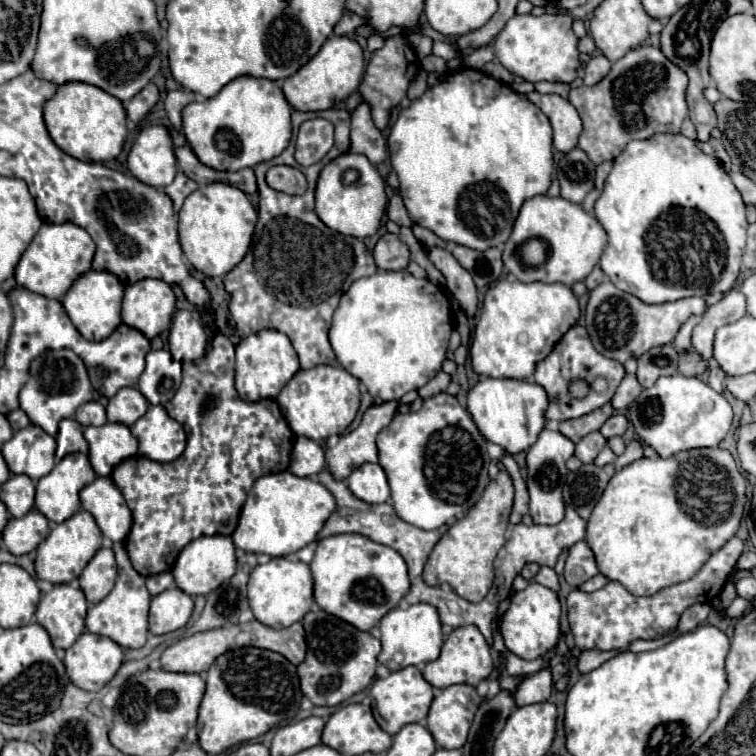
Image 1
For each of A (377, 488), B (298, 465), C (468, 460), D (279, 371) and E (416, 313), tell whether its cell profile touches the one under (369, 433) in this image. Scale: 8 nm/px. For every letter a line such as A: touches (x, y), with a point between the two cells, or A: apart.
A: touches (359, 466)
B: touches (324, 457)
C: touches (378, 435)
D: apart
E: touches (388, 401)

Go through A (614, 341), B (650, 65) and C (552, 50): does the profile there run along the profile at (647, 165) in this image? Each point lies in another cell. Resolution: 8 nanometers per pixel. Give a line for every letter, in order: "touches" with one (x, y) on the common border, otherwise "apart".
A: touches (647, 302)
B: touches (645, 138)
C: apart

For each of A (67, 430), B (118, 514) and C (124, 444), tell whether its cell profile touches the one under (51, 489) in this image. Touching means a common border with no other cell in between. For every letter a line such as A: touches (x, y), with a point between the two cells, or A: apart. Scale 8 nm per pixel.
A: touches (72, 453)
B: touches (80, 491)
C: touches (90, 465)

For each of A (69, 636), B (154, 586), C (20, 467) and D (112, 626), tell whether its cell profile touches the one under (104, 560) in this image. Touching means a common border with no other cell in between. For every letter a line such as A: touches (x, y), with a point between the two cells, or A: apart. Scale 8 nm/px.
A: touches (83, 593)
B: apart
C: apart
D: touches (115, 578)

